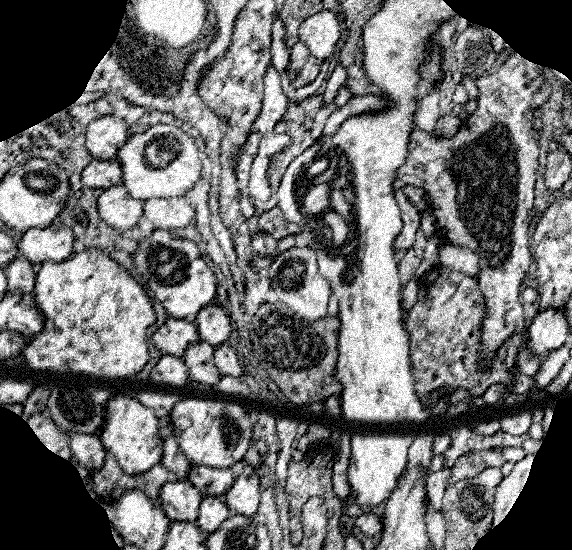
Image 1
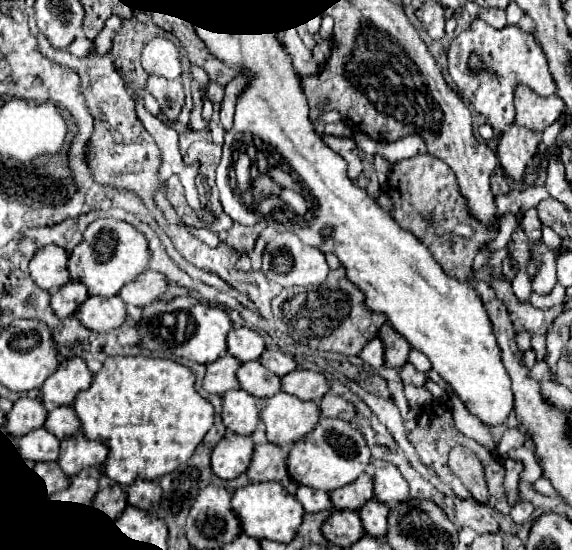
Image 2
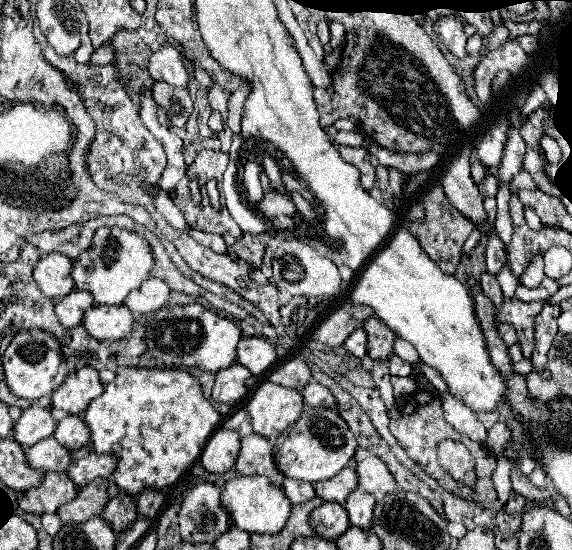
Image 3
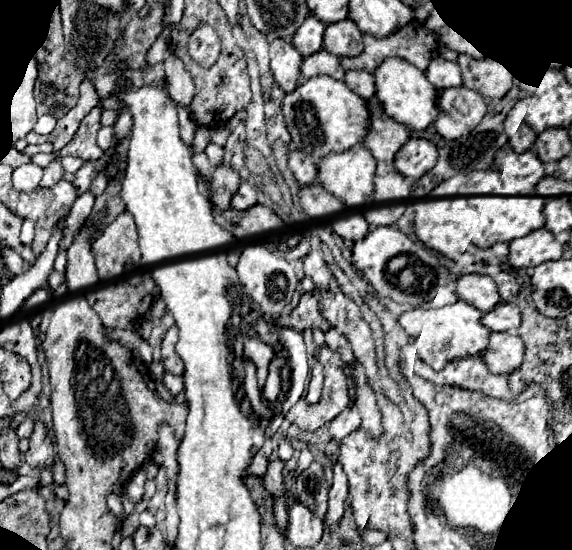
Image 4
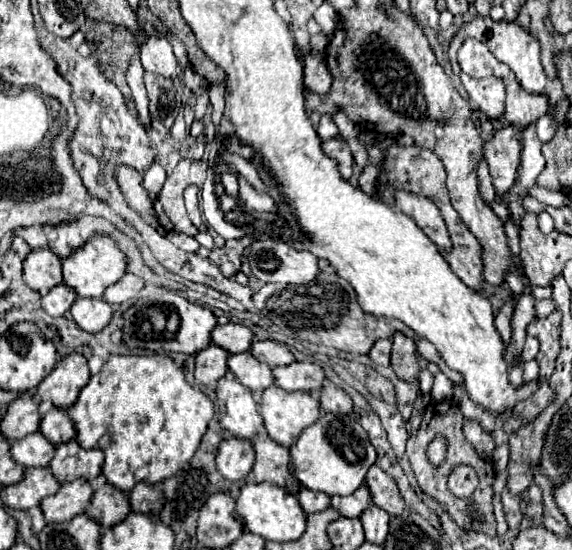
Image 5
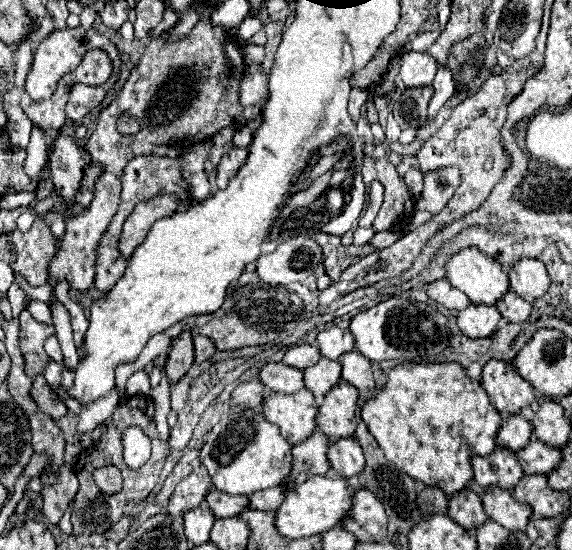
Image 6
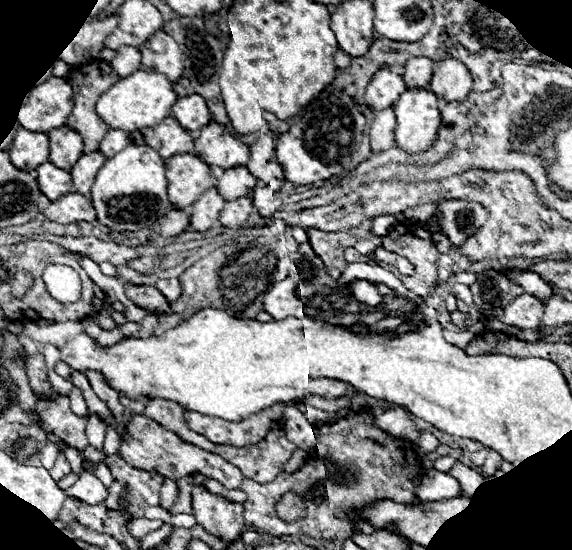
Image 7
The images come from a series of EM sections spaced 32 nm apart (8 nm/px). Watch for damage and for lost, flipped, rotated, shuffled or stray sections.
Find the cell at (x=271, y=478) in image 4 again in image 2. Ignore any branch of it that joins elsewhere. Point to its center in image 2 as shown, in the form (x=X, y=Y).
(x=215, y=92)

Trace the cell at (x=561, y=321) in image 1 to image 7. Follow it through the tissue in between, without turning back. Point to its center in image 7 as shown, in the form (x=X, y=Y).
(x=221, y=519)

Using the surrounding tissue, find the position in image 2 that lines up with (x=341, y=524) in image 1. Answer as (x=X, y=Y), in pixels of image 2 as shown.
(x=491, y=455)

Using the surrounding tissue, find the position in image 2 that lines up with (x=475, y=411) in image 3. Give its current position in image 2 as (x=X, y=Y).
(x=486, y=419)

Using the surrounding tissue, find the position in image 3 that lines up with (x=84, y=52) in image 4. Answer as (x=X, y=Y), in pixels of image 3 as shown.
(x=564, y=406)

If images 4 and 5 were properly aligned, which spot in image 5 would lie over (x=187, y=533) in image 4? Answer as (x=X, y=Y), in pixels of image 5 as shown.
(x=259, y=1)

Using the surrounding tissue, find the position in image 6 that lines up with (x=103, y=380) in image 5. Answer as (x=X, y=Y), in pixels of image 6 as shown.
(x=466, y=385)

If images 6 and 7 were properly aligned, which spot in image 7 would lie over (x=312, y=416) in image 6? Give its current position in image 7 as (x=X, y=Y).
(x=199, y=165)

